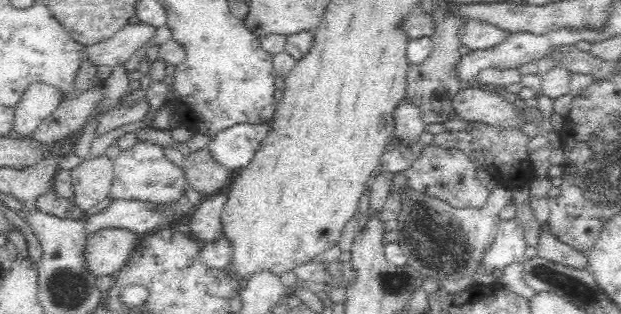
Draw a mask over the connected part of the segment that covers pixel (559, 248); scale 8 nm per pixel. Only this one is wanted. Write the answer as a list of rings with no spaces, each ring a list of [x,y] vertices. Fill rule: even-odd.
[[[548,221],[541,222],[537,245],[537,255],[547,260],[555,260],[557,263],[571,265],[577,268],[587,268],[588,254],[576,250],[573,246],[561,241],[552,231]]]

